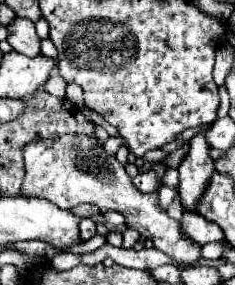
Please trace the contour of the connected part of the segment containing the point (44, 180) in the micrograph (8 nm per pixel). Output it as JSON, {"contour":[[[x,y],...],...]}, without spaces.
{"contour":[[[65,134],[61,138],[37,140],[23,146],[25,160],[25,180],[21,186],[21,196],[27,198],[45,198],[59,208],[75,208],[79,204],[95,204],[99,212],[117,210],[125,216],[125,222],[139,230],[143,238],[149,238],[157,250],[169,254],[177,262],[195,262],[201,256],[201,246],[187,238],[181,230],[181,224],[159,206],[157,192],[143,194],[139,192],[131,178],[125,172],[125,166],[119,160],[105,152],[103,142],[91,140],[89,136]]]}

